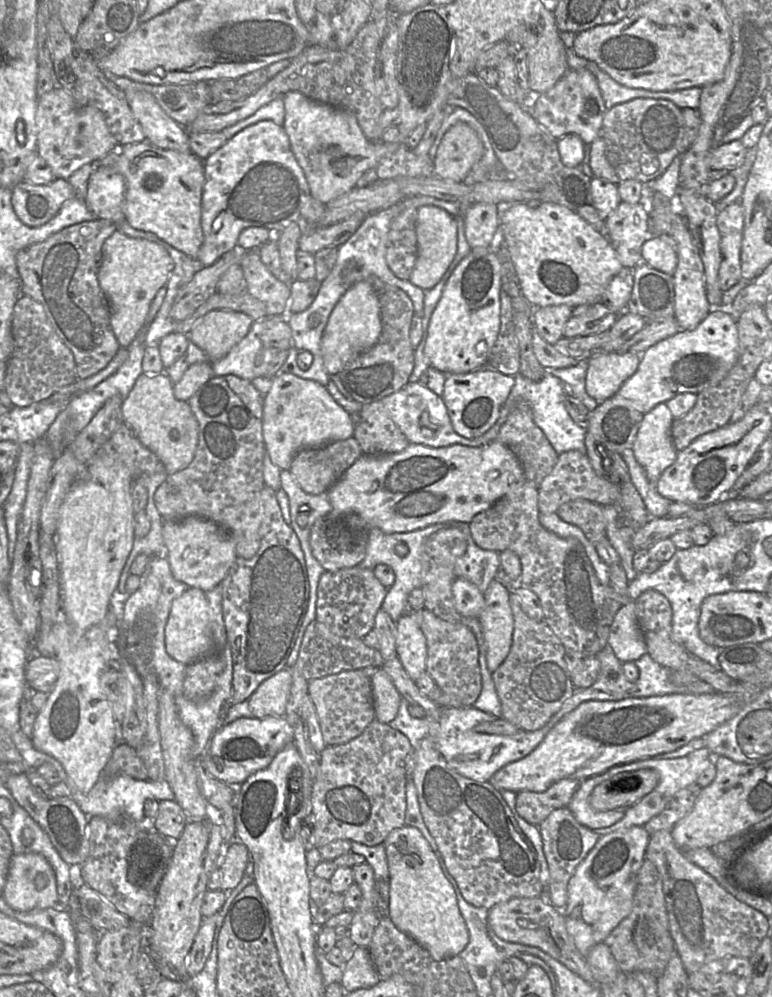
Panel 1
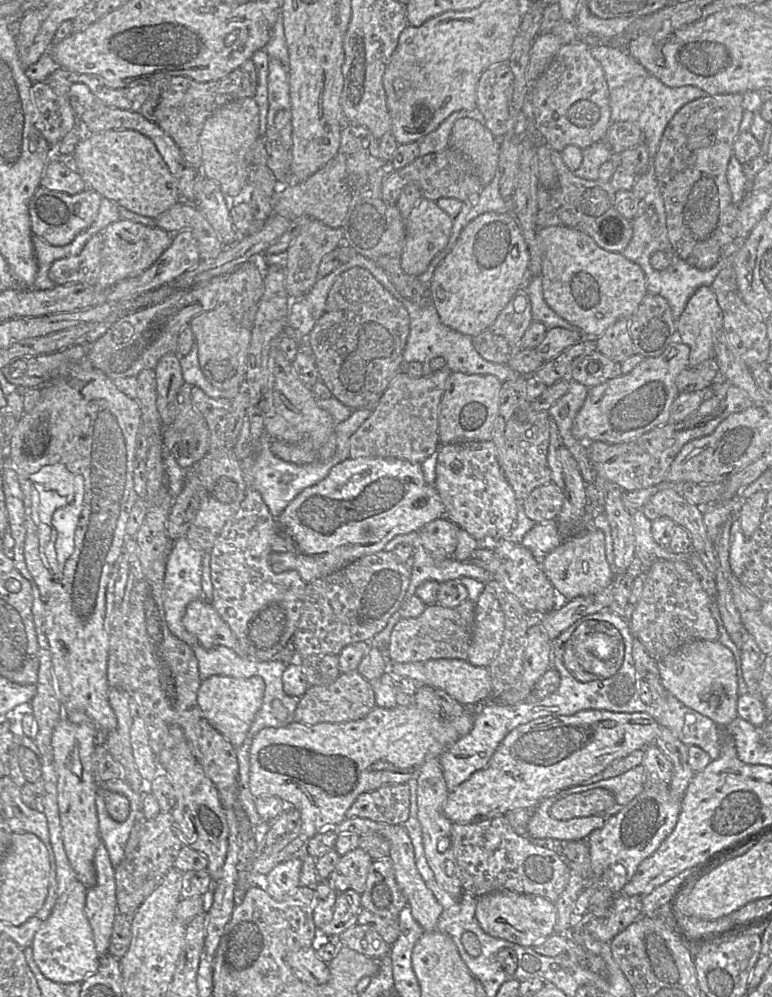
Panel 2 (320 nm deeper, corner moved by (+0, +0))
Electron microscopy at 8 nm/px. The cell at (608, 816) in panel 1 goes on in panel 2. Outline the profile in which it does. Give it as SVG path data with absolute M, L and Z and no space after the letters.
M589 785L572 786L544 798L532 809L532 815L526 828L533 838L548 841L586 841L589 835L603 826L605 818L602 815L573 818L570 820L556 820L549 814L550 807L559 799L580 793Z

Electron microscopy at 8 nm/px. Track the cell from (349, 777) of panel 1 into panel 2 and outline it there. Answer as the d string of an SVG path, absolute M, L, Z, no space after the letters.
M407 784L386 785L360 794L345 819L362 818L387 825L403 825L409 817L410 791Z

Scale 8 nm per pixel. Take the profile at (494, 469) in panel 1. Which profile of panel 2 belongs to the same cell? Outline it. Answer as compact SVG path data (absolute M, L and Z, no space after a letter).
M379 457L347 459L335 465L322 481L312 487L304 489L277 518L277 531L274 535L272 553L270 555L270 566L276 573L296 570L306 583L310 583L346 567L360 558L383 551L385 545L398 535L419 533L428 523L439 518L446 518L445 515L445 506L435 486L425 481L421 464L411 463L401 459L386 459Z

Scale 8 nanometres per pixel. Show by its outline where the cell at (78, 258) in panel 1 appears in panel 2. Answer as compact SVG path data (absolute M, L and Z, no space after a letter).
M97 233L90 237L79 255L55 261L48 271L48 277L55 286L71 283L95 286L101 259L102 234Z

